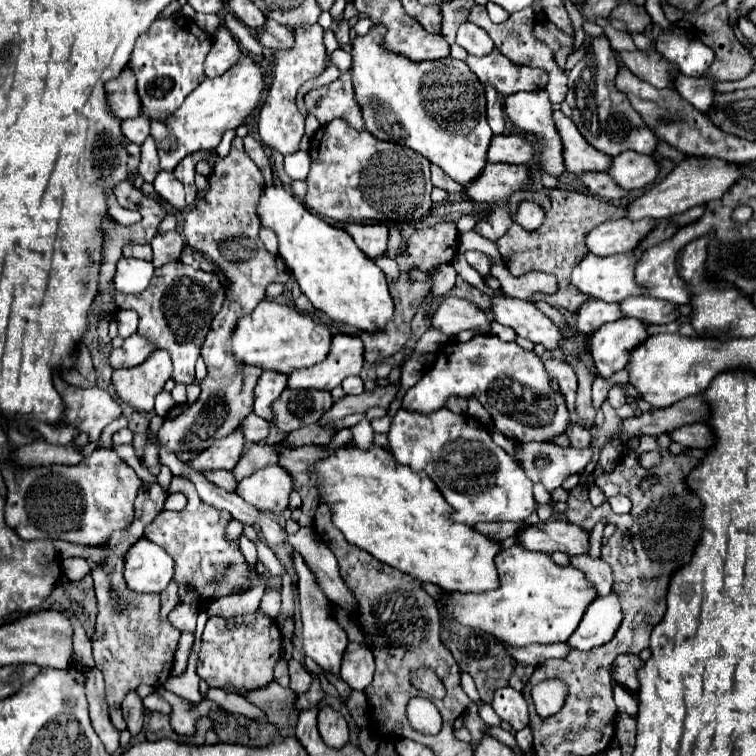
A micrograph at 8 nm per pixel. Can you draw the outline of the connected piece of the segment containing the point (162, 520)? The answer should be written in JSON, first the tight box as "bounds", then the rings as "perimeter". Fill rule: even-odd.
{"bounds":[144,478,248,632],"perimeter":[[[172,478],[170,486],[172,492],[182,492],[188,496],[188,504],[180,512],[160,512],[146,528],[144,536],[158,546],[162,546],[176,564],[174,580],[180,588],[192,590],[192,592],[180,592],[178,606],[170,612],[168,620],[180,630],[180,632],[194,632],[196,630],[196,618],[206,600],[214,600],[218,596],[236,594],[238,588],[248,582],[248,564],[242,556],[242,552],[234,546],[224,544],[226,524],[230,522],[230,512],[216,510],[208,504],[204,504],[190,480],[184,478]]]}

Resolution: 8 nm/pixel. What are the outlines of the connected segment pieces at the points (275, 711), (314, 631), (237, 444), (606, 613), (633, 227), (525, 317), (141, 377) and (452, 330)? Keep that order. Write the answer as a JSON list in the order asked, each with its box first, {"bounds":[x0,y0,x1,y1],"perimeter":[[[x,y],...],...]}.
[{"bounds":[244,684,300,736],"perimeter":[[[270,684],[270,688],[260,688],[258,692],[250,692],[250,696],[244,696],[252,704],[256,704],[270,724],[274,724],[280,730],[280,736],[290,736],[300,710],[296,710],[296,694],[290,688],[284,688],[280,684]]]},{"bounds":[294,554,348,676],"perimeter":[[[294,554],[294,568],[298,572],[298,598],[300,598],[300,610],[302,610],[302,644],[304,644],[304,652],[306,656],[310,656],[322,670],[332,672],[336,676],[340,676],[340,662],[342,662],[342,654],[346,650],[348,638],[346,632],[338,626],[338,622],[330,616],[328,612],[328,598],[322,594],[320,586],[316,584],[310,568],[304,564],[300,554]]]},{"bounds":[190,428,244,472],"perimeter":[[[238,428],[236,432],[228,434],[222,440],[216,440],[210,448],[200,452],[190,464],[198,472],[204,472],[204,470],[234,470],[234,466],[242,458],[242,450],[244,450],[244,434],[242,434],[242,428]]]},{"bounds":[568,592,622,650],"perimeter":[[[616,592],[590,604],[586,616],[582,618],[578,630],[570,636],[568,644],[578,650],[590,650],[602,646],[614,638],[622,622],[622,606]]]},{"bounds":[586,218,656,256],"perimeter":[[[628,218],[608,220],[586,236],[586,246],[592,254],[598,254],[598,256],[634,252],[654,228],[656,228],[656,220],[652,218],[644,218],[636,222]]]},{"bounds":[492,292,560,350],"perimeter":[[[496,292],[492,298],[492,314],[496,316],[496,322],[514,328],[518,336],[528,338],[534,344],[544,344],[546,350],[554,350],[560,342],[560,330],[556,324],[530,302]]]},{"bounds":[112,350,172,412],"perimeter":[[[154,350],[150,358],[134,368],[114,370],[112,382],[122,402],[138,412],[152,412],[154,398],[162,392],[166,380],[172,376],[172,362],[166,350]]]},{"bounds":[432,296,490,336],"perimeter":[[[448,296],[438,306],[438,310],[432,316],[432,328],[442,330],[448,336],[456,336],[464,330],[472,330],[478,334],[490,334],[490,318],[470,300]]]}]

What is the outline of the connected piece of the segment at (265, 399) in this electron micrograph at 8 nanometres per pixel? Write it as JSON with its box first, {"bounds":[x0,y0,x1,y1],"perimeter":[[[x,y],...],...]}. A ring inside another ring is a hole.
{"bounds":[254,370,288,420],"perimeter":[[[264,370],[264,374],[260,376],[258,384],[256,384],[256,400],[254,400],[254,412],[264,418],[264,420],[274,420],[272,414],[272,404],[280,398],[282,390],[286,388],[288,376],[282,372],[274,372],[274,370]]]}

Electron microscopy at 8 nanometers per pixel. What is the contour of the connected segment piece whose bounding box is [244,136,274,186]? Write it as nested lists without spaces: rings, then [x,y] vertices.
[[[246,136],[246,138],[244,138],[244,148],[246,148],[248,156],[256,162],[256,166],[262,170],[262,174],[264,174],[264,178],[266,178],[266,186],[272,186],[272,184],[274,184],[272,164],[270,164],[268,154],[264,152],[264,146],[262,146],[258,140],[254,140],[252,136]]]

